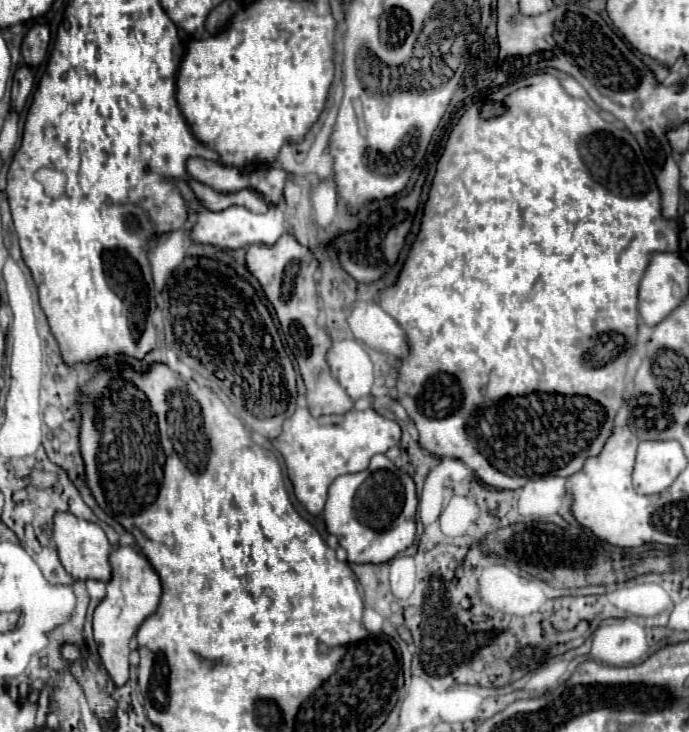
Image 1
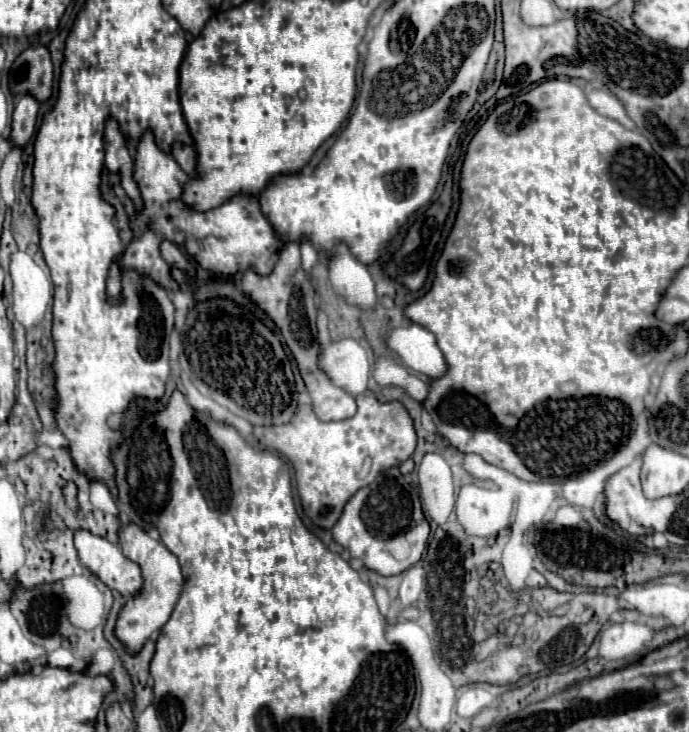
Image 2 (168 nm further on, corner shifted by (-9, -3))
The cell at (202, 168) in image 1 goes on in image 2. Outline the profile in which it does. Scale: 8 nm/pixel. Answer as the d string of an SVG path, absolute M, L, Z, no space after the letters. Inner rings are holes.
M175 142L171 146L171 156L183 168L183 172L187 172L189 176L195 176L195 160L197 160L197 154L195 154L193 146L183 144L183 142Z

